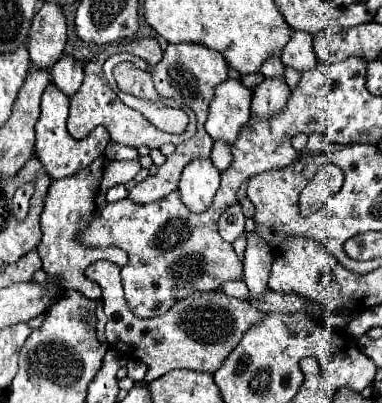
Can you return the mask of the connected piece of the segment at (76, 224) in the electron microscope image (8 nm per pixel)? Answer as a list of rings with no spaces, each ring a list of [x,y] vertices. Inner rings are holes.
[[[101,156],[101,158],[93,160],[85,170],[81,170],[69,178],[53,180],[49,194],[47,194],[47,200],[45,200],[45,208],[41,212],[43,240],[37,246],[37,252],[43,260],[45,272],[47,274],[61,274],[65,288],[75,288],[83,296],[87,296],[89,300],[97,300],[97,298],[101,298],[101,286],[97,282],[89,280],[85,276],[85,270],[91,264],[95,264],[97,260],[109,260],[109,262],[115,262],[117,266],[127,264],[125,250],[121,250],[117,246],[89,248],[89,246],[81,244],[77,234],[101,216],[101,212],[107,206],[107,198],[105,198],[107,190],[117,186],[117,184],[127,184],[129,180],[133,180],[137,176],[139,170],[141,170],[141,164],[137,160],[125,162],[125,160],[109,160],[109,158]]]

